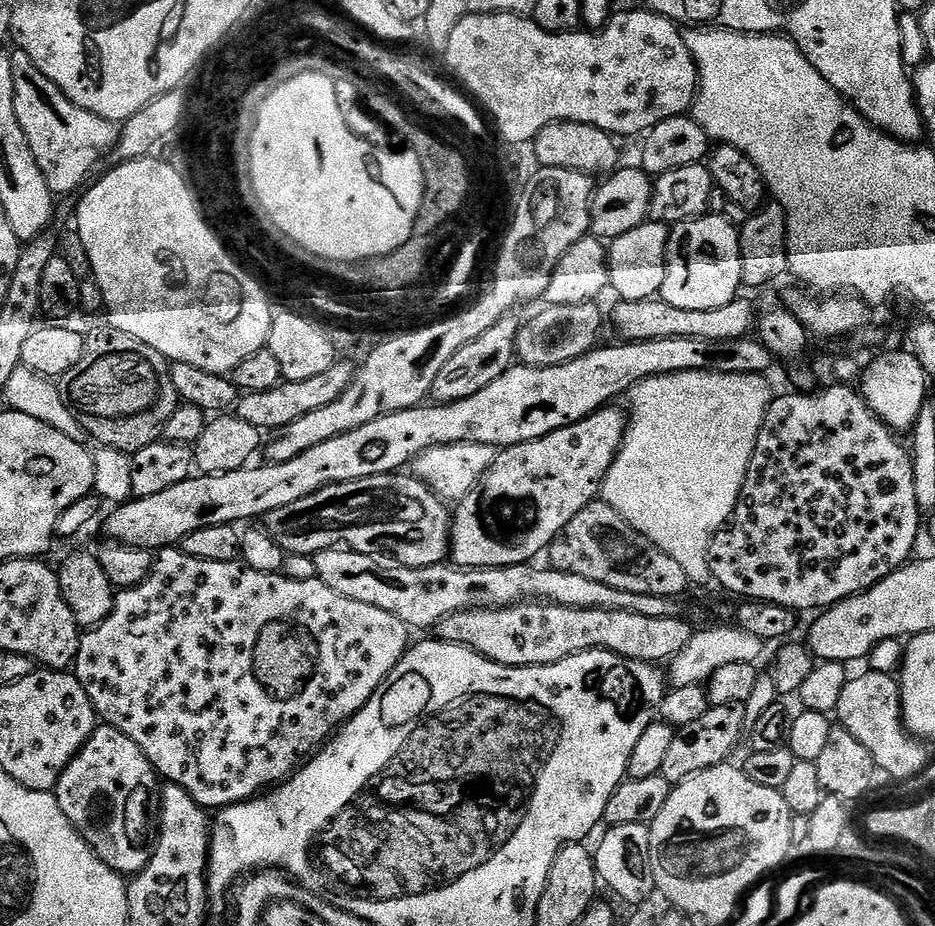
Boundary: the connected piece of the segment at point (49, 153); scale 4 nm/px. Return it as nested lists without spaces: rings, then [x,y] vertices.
[[[23,54],[15,57],[14,70],[14,110],[18,110],[18,122],[22,122],[22,130],[30,142],[30,150],[34,150],[34,158],[47,178],[50,190],[54,194],[72,192],[88,176],[88,171],[104,156],[104,151],[111,149],[118,139],[118,128],[113,121],[104,120],[88,108],[73,104],[71,98],[46,74],[38,70],[38,66],[29,56]]]

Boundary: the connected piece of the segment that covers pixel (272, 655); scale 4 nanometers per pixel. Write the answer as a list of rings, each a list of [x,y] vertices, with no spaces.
[[[179,547],[162,548],[155,553],[152,573],[138,586],[116,592],[116,604],[102,623],[85,631],[80,637],[74,674],[82,682],[82,690],[90,698],[97,717],[107,727],[122,730],[126,738],[138,742],[142,754],[153,769],[167,783],[186,790],[205,810],[228,808],[245,800],[259,797],[265,790],[279,786],[297,771],[339,729],[370,702],[370,698],[387,681],[388,675],[398,666],[410,647],[410,629],[394,614],[378,610],[378,606],[366,606],[366,602],[354,602],[334,594],[330,586],[318,579],[292,579],[275,572],[259,572],[243,562],[214,562],[197,556],[188,556]]]

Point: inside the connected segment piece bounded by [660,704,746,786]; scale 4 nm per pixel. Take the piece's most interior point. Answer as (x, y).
(705, 744)

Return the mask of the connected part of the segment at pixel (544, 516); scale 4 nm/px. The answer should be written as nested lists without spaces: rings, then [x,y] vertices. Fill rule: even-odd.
[[[605,406],[585,420],[553,427],[537,440],[509,443],[512,445],[489,463],[472,491],[455,505],[456,512],[454,508],[451,517],[451,563],[457,568],[505,568],[535,561],[535,556],[547,550],[560,531],[601,495],[604,479],[624,444],[628,422],[629,417],[625,413],[623,416],[616,406]]]

